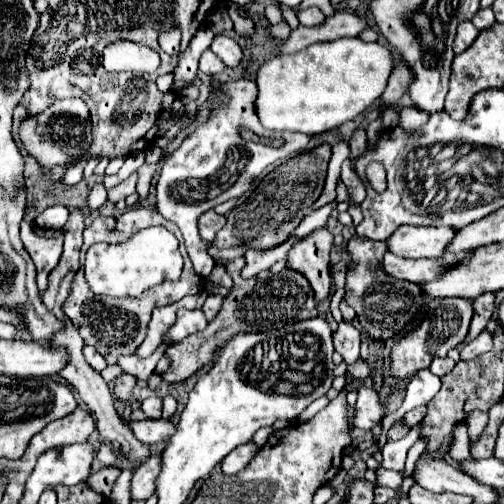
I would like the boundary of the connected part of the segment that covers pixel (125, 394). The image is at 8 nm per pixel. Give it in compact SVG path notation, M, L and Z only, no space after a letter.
M121 374L117 380L115 380L115 398L121 400L121 402L127 402L131 398L131 390L135 386L135 378L129 376L129 374Z

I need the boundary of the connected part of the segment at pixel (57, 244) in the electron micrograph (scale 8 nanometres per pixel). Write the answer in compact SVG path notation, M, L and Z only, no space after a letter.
M23 218L21 220L21 240L25 244L25 250L29 252L29 256L33 258L37 266L39 292L45 292L49 284L49 274L59 264L59 258L61 258L63 232L49 230L49 228L37 228Z

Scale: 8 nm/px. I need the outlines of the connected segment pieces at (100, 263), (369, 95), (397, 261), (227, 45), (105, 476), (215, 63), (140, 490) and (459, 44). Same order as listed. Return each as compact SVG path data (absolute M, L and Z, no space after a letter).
M163 226L139 230L129 240L119 244L93 244L85 254L85 278L97 296L139 296L143 290L165 280L179 280L181 270L183 256L177 250L175 236L171 236Z
M337 38L289 56L273 56L255 74L255 114L267 130L295 130L319 136L371 106L383 94L391 70L391 52L377 42L367 44L359 38Z
M387 252L381 258L381 268L385 274L397 280L409 280L419 284L421 280L431 280L433 276L437 276L439 268L443 268L445 264L457 264L457 260L463 260L465 256L469 256L469 252L459 252L459 256L441 256L437 260L407 260Z
M217 34L217 36L213 38L211 50L221 58L221 62L223 62L227 68L239 66L241 58L243 58L241 46L239 46L233 38L227 38L227 36L223 36L223 34Z
M103 466L103 468L99 468L95 474L89 476L89 486L91 486L97 494L109 496L115 480L119 478L119 472L121 472L121 470L119 470L117 466Z
M205 50L203 52L203 56L201 56L201 60L199 60L199 70L201 72L205 72L205 74L219 74L219 72L223 72L225 70L225 66L221 66L221 62L219 62L219 58L211 52L211 50Z
M153 454L147 464L141 464L131 478L131 500L147 500L153 494L153 478L161 470L161 454Z
M461 22L455 36L455 52L467 50L475 42L477 36L479 36L479 30L471 22Z

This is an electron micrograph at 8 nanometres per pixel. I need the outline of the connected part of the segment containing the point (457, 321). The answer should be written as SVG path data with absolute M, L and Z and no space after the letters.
M433 298L427 304L427 312L425 312L421 324L415 330L401 336L391 346L391 376L397 378L397 380L407 380L413 374L417 374L419 370L429 368L431 360L435 356L445 358L447 352L465 338L465 334L469 330L471 316L473 316L473 300L465 300L465 298Z

